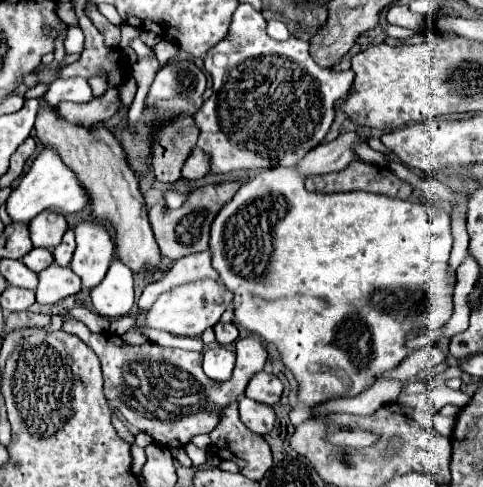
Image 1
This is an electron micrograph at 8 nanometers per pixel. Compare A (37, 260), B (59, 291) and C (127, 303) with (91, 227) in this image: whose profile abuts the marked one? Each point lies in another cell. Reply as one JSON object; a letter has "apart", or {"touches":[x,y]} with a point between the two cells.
{"A":"apart","B":{"touches":[77,276]},"C":{"touches":[104,276]}}

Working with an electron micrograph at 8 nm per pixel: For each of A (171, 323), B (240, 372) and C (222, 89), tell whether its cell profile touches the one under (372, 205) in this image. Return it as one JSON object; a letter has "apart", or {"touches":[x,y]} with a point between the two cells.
{"A":{"touches":[227,290]},"B":{"touches":[258,337]},"C":{"touches":[285,167]}}

